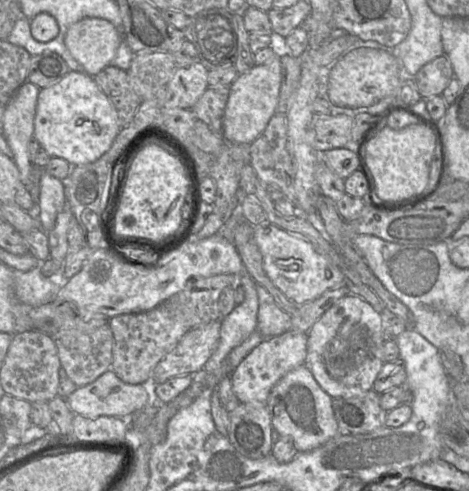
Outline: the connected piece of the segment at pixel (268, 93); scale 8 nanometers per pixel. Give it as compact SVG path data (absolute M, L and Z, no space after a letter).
M280 57L270 62L253 66L239 75L230 86L230 93L223 117L222 134L228 142L251 144L265 130L279 105L282 73Z

